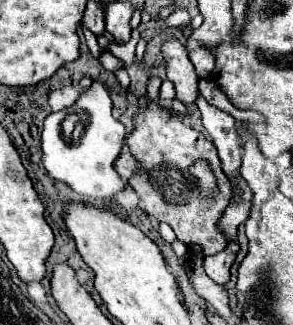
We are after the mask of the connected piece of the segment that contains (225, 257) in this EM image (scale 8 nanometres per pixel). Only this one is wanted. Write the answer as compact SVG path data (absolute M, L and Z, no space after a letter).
M228 244L216 256L206 256L204 258L204 270L206 270L206 274L214 282L218 282L218 284L226 284L230 280L230 266L232 266L236 254L238 254L238 244Z

